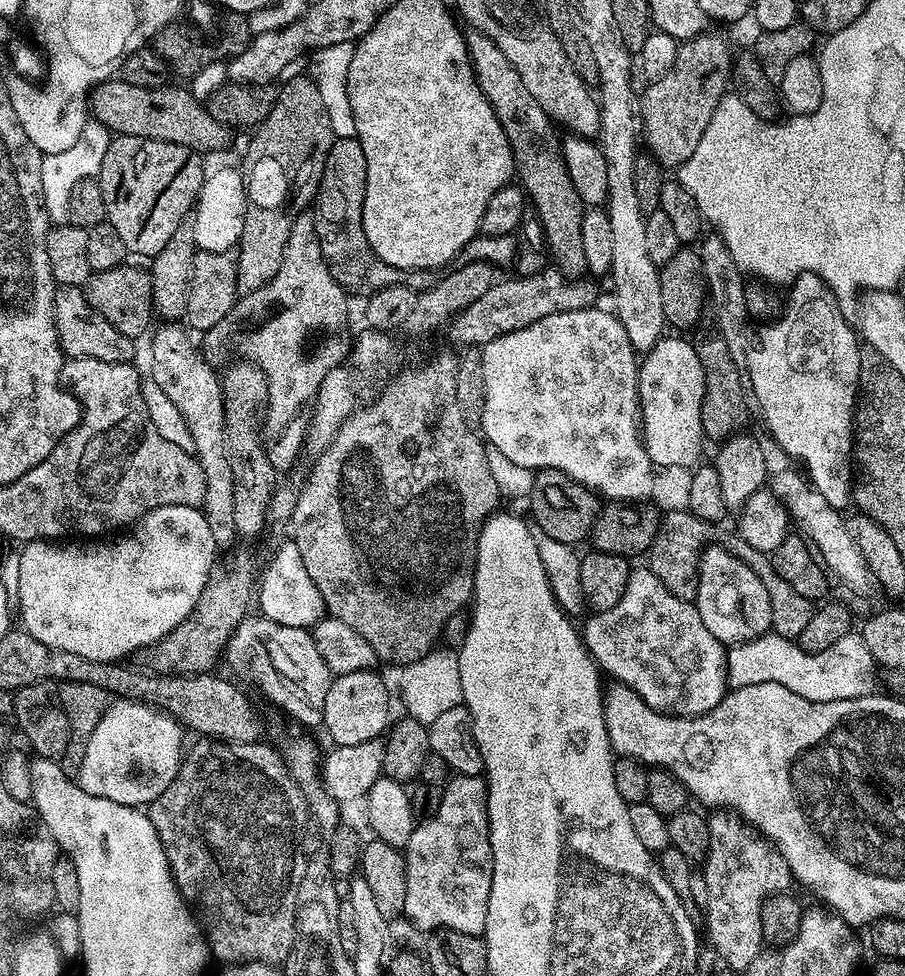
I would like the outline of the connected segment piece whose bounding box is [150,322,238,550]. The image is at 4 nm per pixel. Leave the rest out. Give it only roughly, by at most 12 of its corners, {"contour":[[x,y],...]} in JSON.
{"contour":[[187,327],[151,333],[150,379],[174,402],[206,474],[202,511],[233,547],[224,385]]}

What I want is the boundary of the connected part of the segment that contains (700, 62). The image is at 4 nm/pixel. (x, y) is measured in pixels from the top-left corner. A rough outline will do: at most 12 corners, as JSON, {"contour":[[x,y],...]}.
{"contour":[[715,30],[680,44],[642,92],[647,151],[694,154],[729,91],[734,52]]}

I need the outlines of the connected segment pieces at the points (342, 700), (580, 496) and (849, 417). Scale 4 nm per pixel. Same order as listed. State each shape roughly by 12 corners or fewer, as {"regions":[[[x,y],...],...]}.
{"regions":[[[376,670],[333,679],[323,731],[336,746],[389,727],[388,688]],[[553,468],[535,473],[531,523],[563,544],[589,539],[601,497]],[[803,272],[746,346],[776,444],[853,503],[858,332]]]}

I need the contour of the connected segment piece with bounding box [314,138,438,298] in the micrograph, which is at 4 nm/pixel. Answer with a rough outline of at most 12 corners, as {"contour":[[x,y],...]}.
{"contour":[[333,139],[314,219],[338,286],[370,297],[435,271],[395,268],[366,242],[366,158],[359,139]]}

